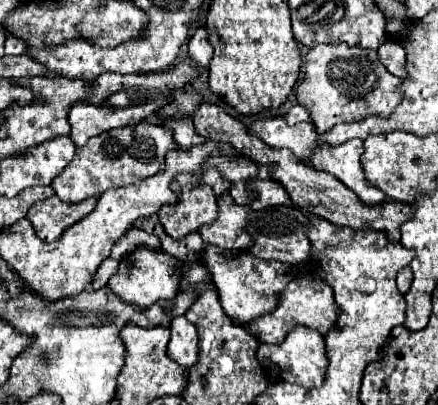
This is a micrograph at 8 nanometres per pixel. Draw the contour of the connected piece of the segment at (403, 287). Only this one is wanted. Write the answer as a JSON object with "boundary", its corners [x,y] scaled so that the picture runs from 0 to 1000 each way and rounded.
{"boundary":[[[927,657],[927,662],[918,662],[918,667],[909,672],[909,716],[913,716],[918,726],[927,726],[932,711],[936,711],[936,701],[941,701],[941,667]]]}

